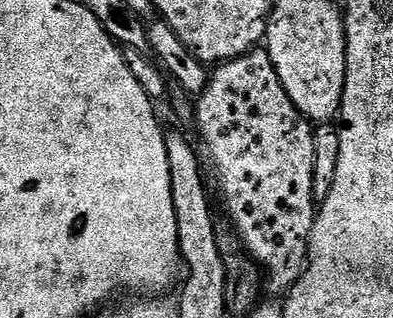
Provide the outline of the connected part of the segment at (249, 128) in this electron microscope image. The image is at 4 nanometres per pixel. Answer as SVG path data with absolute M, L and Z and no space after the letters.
M257 47L255 49L251 49L249 53L243 53L241 57L235 57L234 59L230 59L229 61L222 61L219 62L211 70L209 79L208 79L208 86L205 87L203 93L199 94L198 100L195 102L194 105L194 126L196 125L196 129L200 132L200 141L204 144L204 149L202 147L203 156L206 158L206 165L207 168L210 170L212 168L212 173L216 176L216 189L220 192L220 201L224 204L224 209L228 212L228 217L232 220L232 225L236 230L234 230L235 236L238 238L239 244L242 246L243 252L247 253L249 257L252 258L253 261L256 262L257 266L261 270L266 271L266 289L270 292L269 294L272 295L284 295L287 294L288 290L292 288L293 285L296 284L296 281L299 277L304 274L304 266L308 264L308 237L312 233L312 224L316 222L316 214L318 212L318 205L317 202L314 200L312 195L312 188L314 187L314 125L313 122L309 121L307 117L303 117L302 114L298 111L298 107L292 100L290 99L290 95L286 91L286 87L282 87L282 79L278 79L278 71L274 67L274 63L270 59L270 55L268 54L267 48L264 47Z

